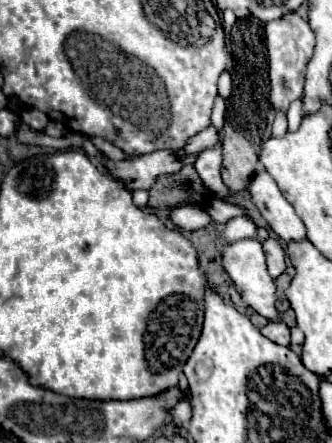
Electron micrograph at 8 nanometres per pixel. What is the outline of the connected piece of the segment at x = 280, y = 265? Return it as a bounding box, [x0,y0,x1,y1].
[262,237,286,279]

